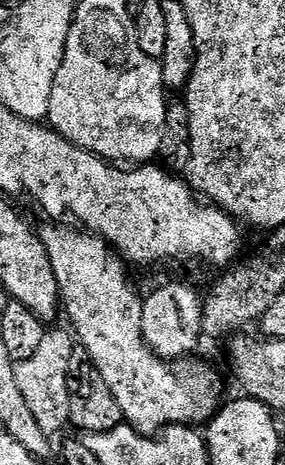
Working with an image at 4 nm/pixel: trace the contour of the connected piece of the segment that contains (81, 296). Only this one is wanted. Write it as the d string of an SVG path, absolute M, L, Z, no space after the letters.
M64 223L44 224L48 225L39 226L38 236L46 247L54 279L58 279L63 312L68 312L68 317L72 320L71 328L74 330L79 348L88 352L88 360L98 371L98 375L106 379L110 395L118 399L118 407L122 407L125 422L140 433L156 435L170 425L200 427L211 421L222 408L219 375L206 362L192 361L196 359L176 359L169 363L165 358L153 353L150 346L144 344L142 293L132 286L132 281L124 270L125 262L117 256L112 246L104 238L80 227L67 229Z

